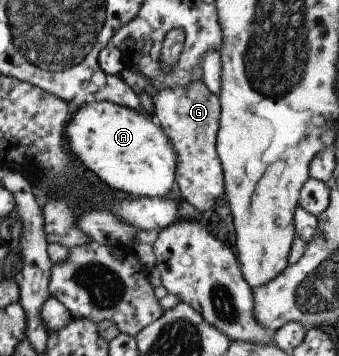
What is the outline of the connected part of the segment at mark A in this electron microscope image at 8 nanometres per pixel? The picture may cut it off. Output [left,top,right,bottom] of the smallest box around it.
[65,101,178,197]

